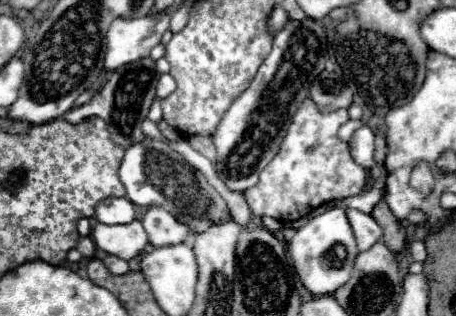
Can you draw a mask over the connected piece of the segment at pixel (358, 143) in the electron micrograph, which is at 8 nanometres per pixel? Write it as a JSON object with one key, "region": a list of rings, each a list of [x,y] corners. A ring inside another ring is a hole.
{"region":[[[362,125],[358,131],[354,131],[350,139],[350,153],[358,165],[364,169],[370,169],[376,165],[374,161],[374,131],[368,125]]]}

